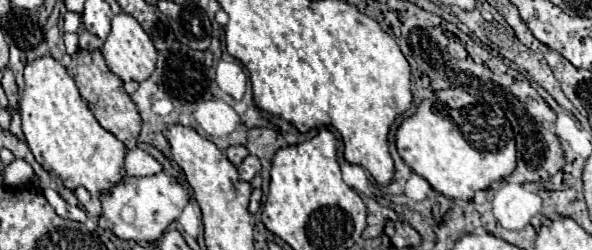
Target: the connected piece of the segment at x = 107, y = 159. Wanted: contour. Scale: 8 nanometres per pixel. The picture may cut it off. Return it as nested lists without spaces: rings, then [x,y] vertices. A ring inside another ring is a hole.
[[[46,54],[40,60],[26,64],[24,82],[26,88],[20,96],[18,108],[26,144],[54,182],[68,190],[84,186],[96,196],[118,184],[126,176],[122,166],[126,146],[98,124],[66,68]]]

